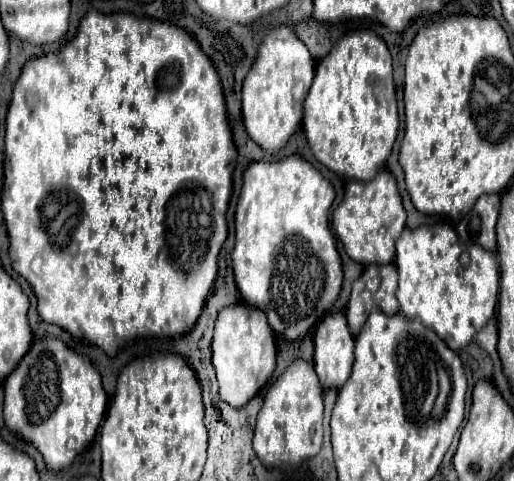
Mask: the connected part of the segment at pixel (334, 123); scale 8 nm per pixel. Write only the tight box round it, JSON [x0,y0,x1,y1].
[302,33,398,181]

